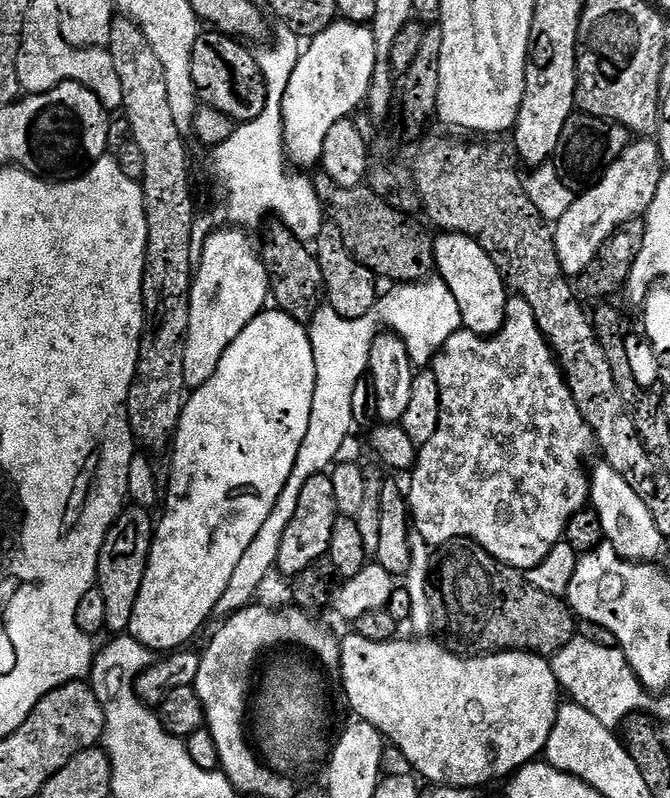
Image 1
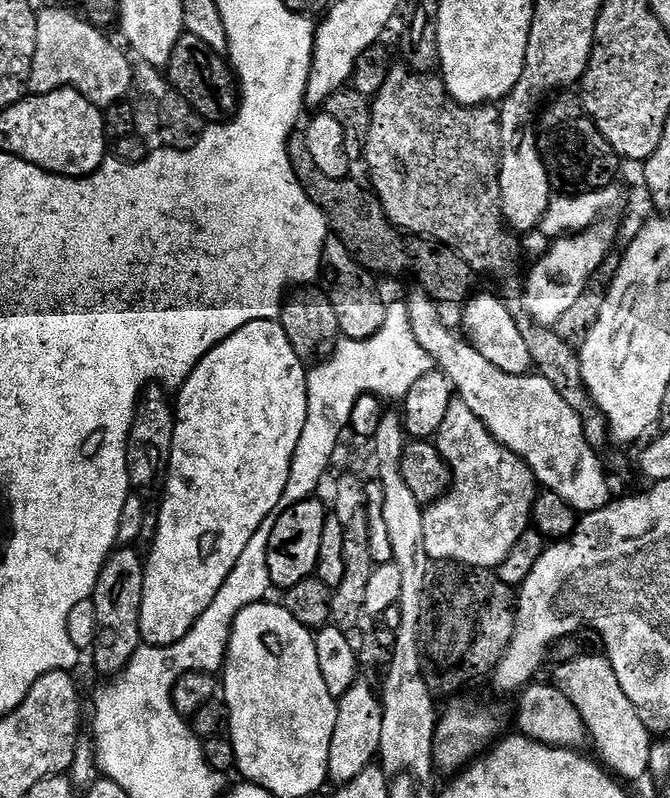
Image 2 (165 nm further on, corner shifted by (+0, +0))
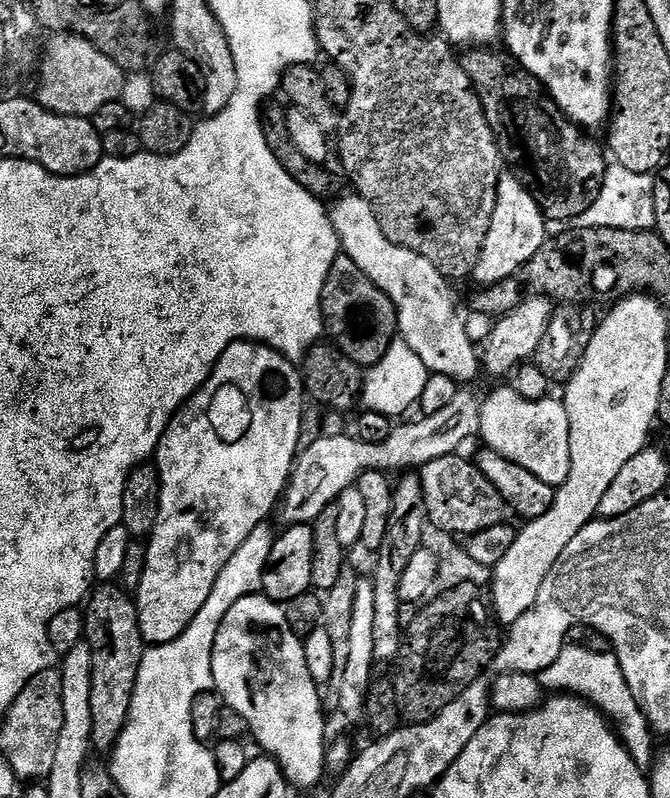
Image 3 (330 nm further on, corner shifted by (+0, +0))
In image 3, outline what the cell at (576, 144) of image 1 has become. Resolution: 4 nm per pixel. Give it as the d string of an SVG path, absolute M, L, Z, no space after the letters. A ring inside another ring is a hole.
M488 46L473 47L465 51L468 53L462 56L462 63L482 102L484 117L500 148L501 157L505 161L516 159L518 163L524 164L525 170L532 175L533 181L528 184L528 189L534 202L538 202L544 212L545 220L576 222L598 198L610 165L609 157L601 141L599 144L592 137L595 135L589 134L580 125L569 120L567 114L552 101L552 97L545 93L544 85L539 80L521 70L507 51L491 52L492 50Z

